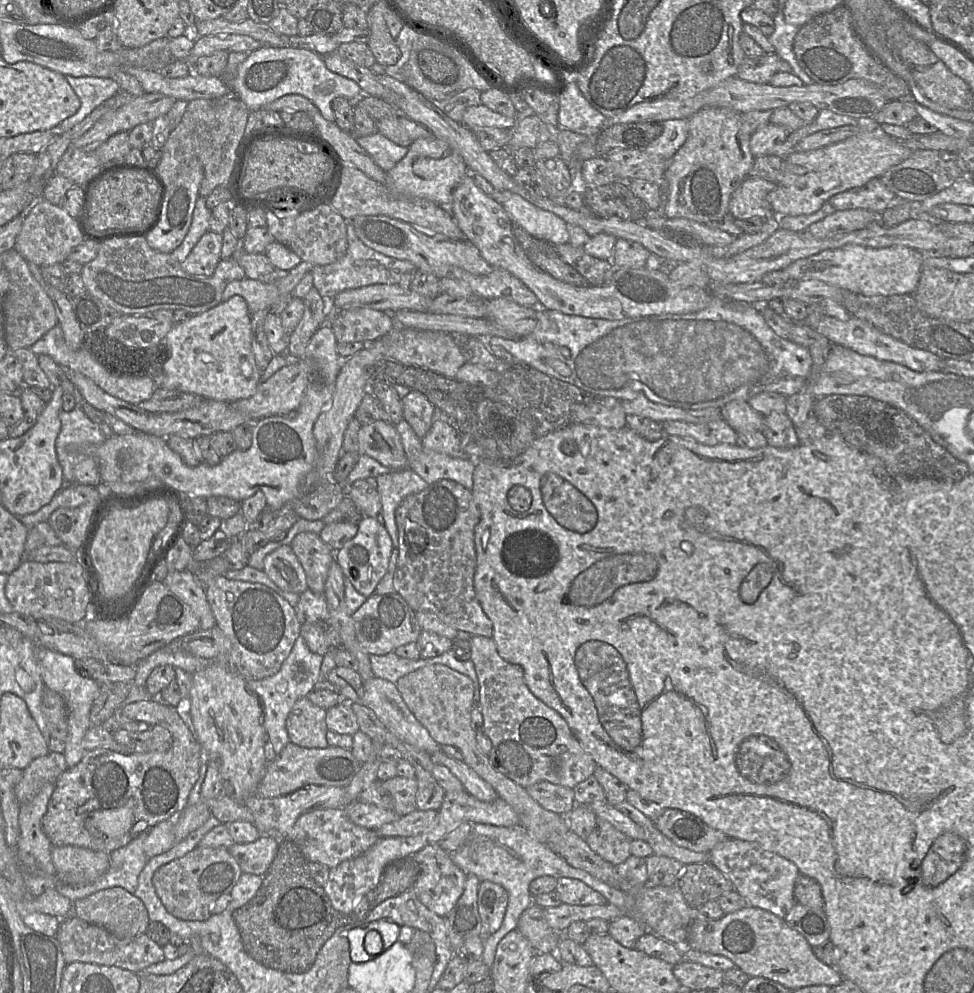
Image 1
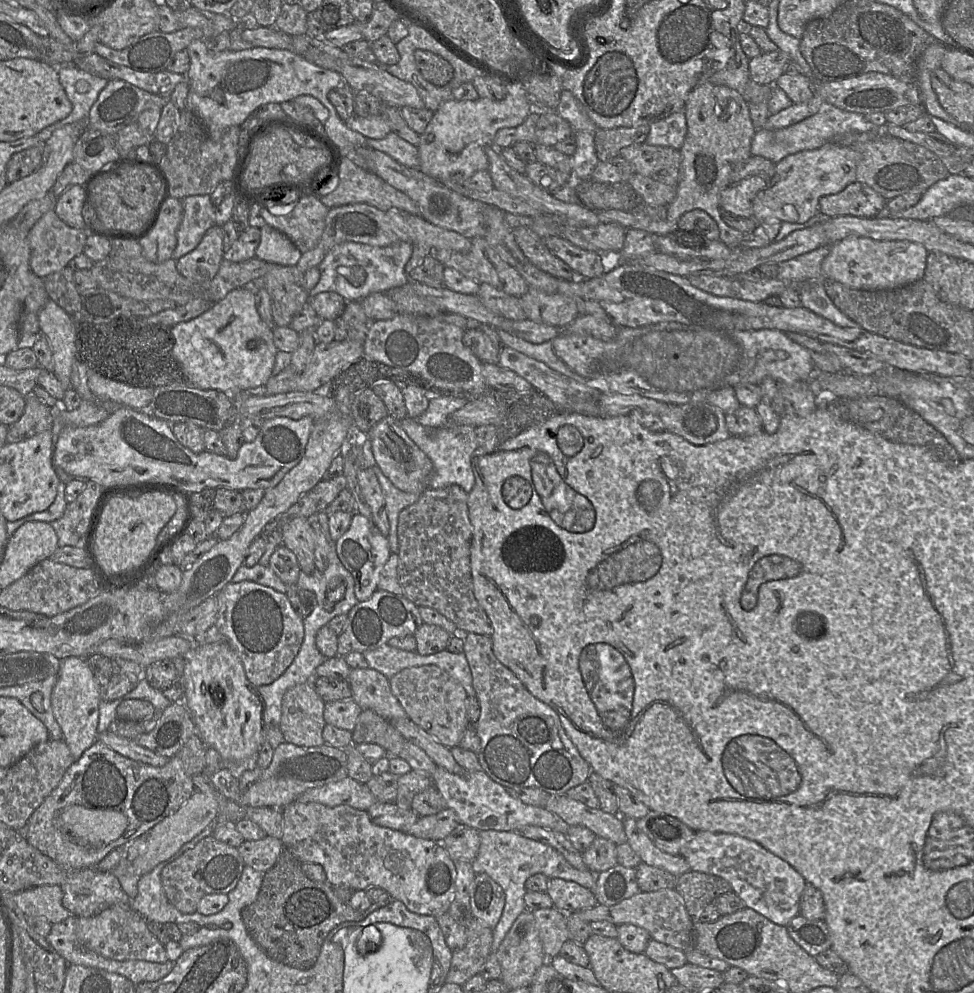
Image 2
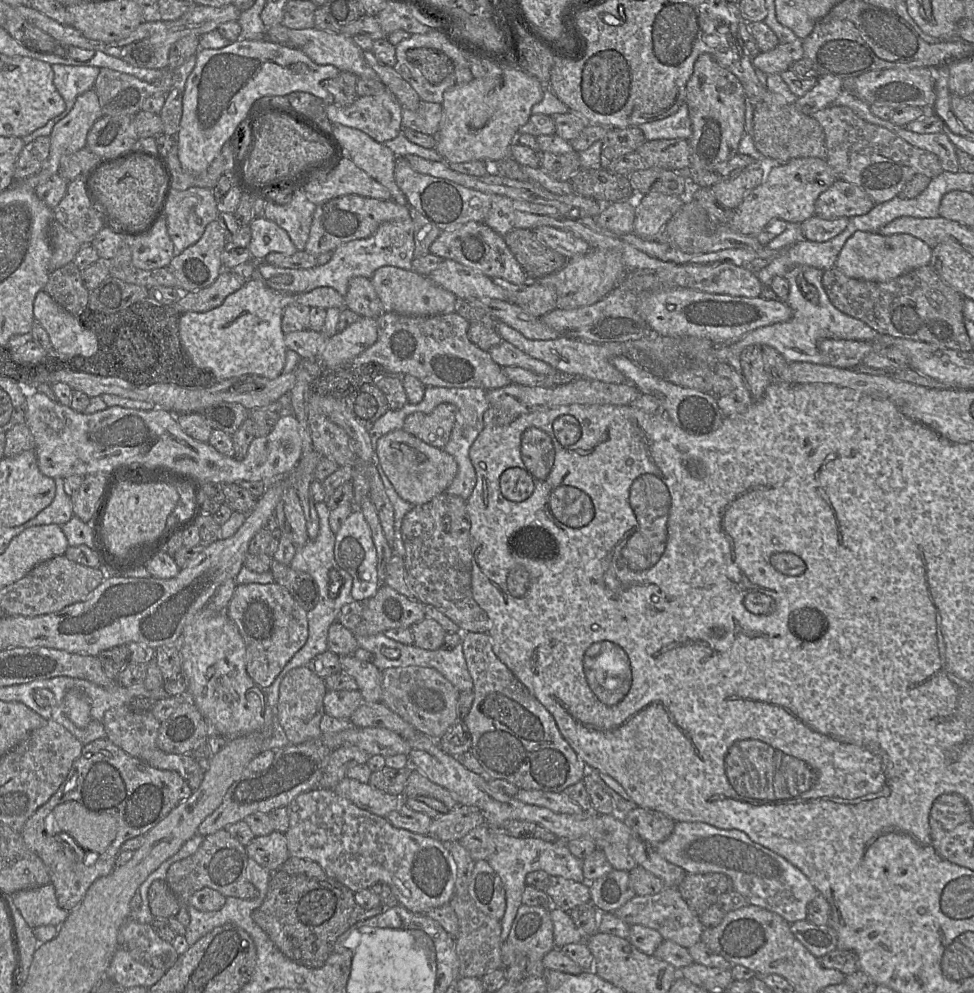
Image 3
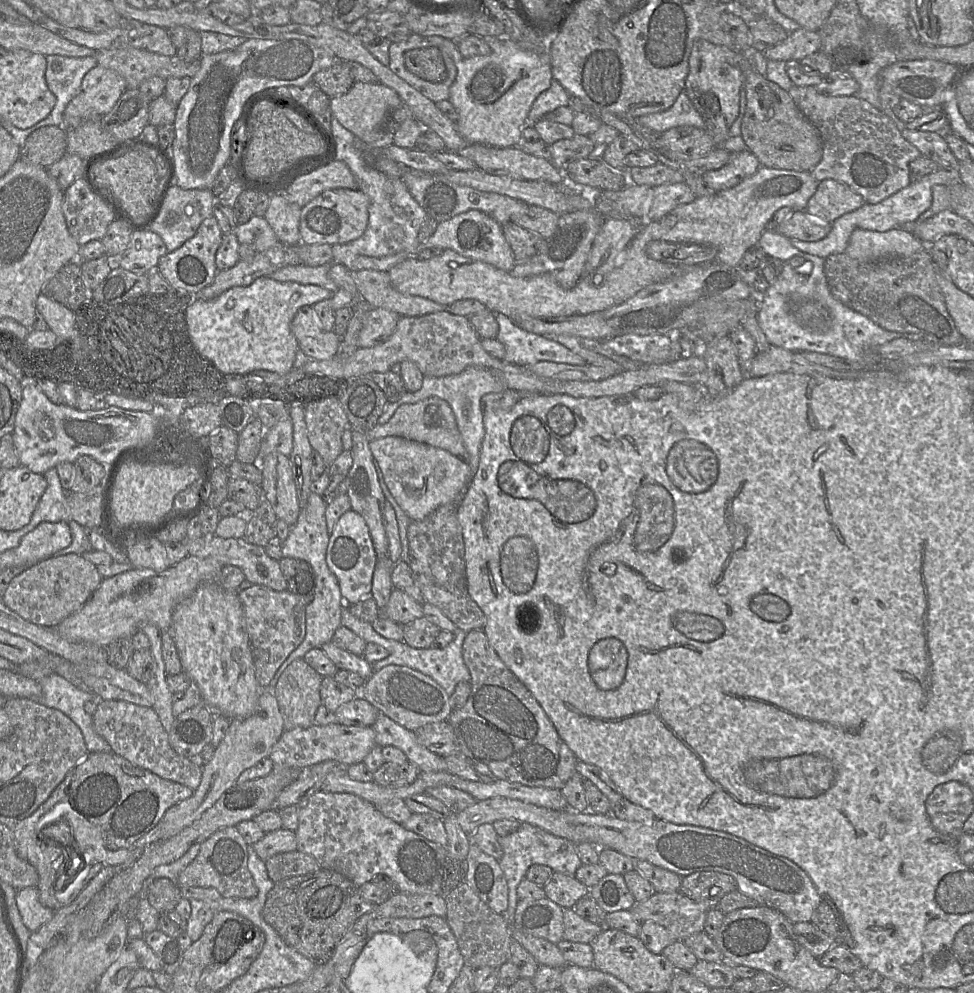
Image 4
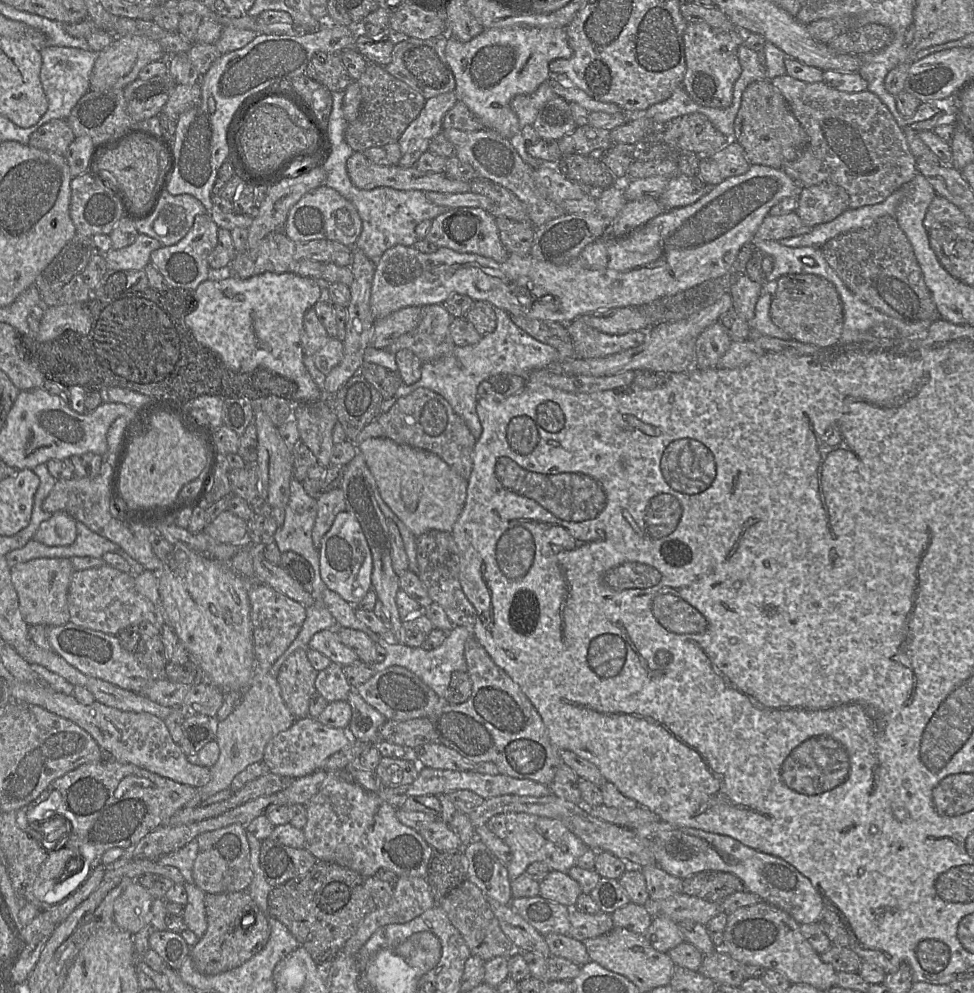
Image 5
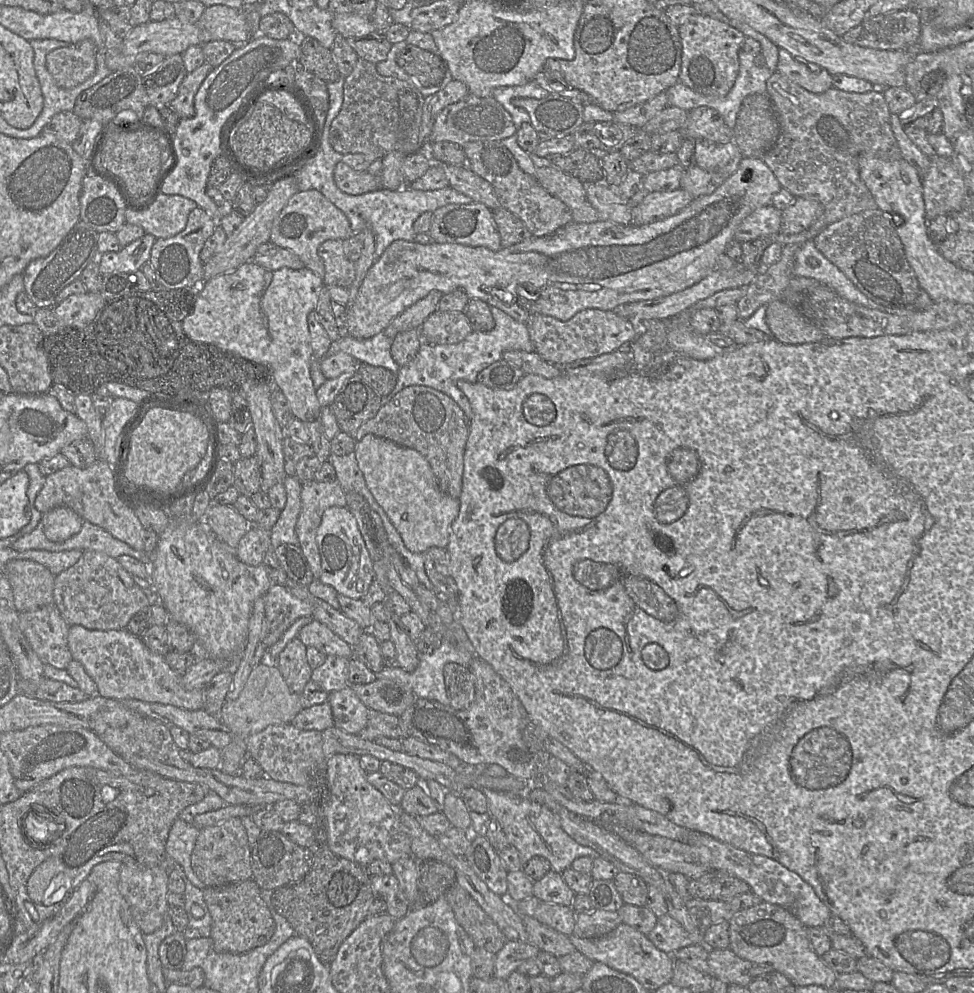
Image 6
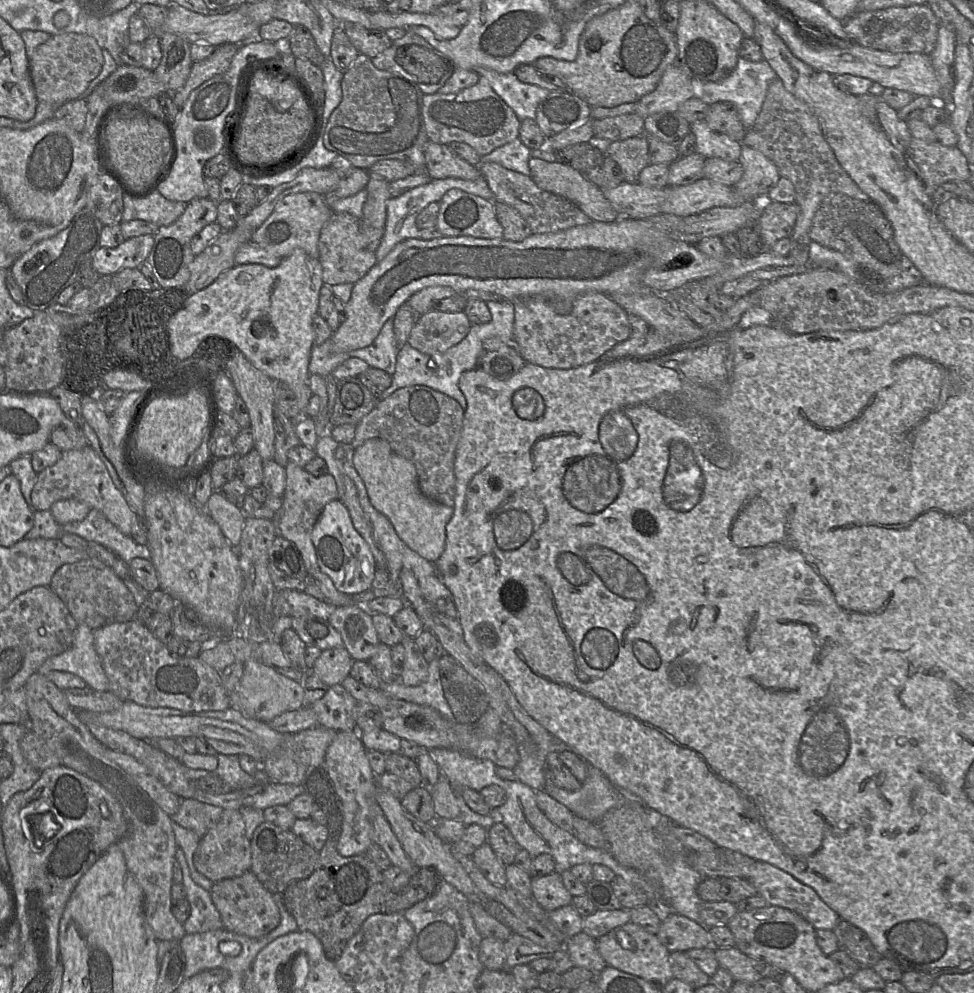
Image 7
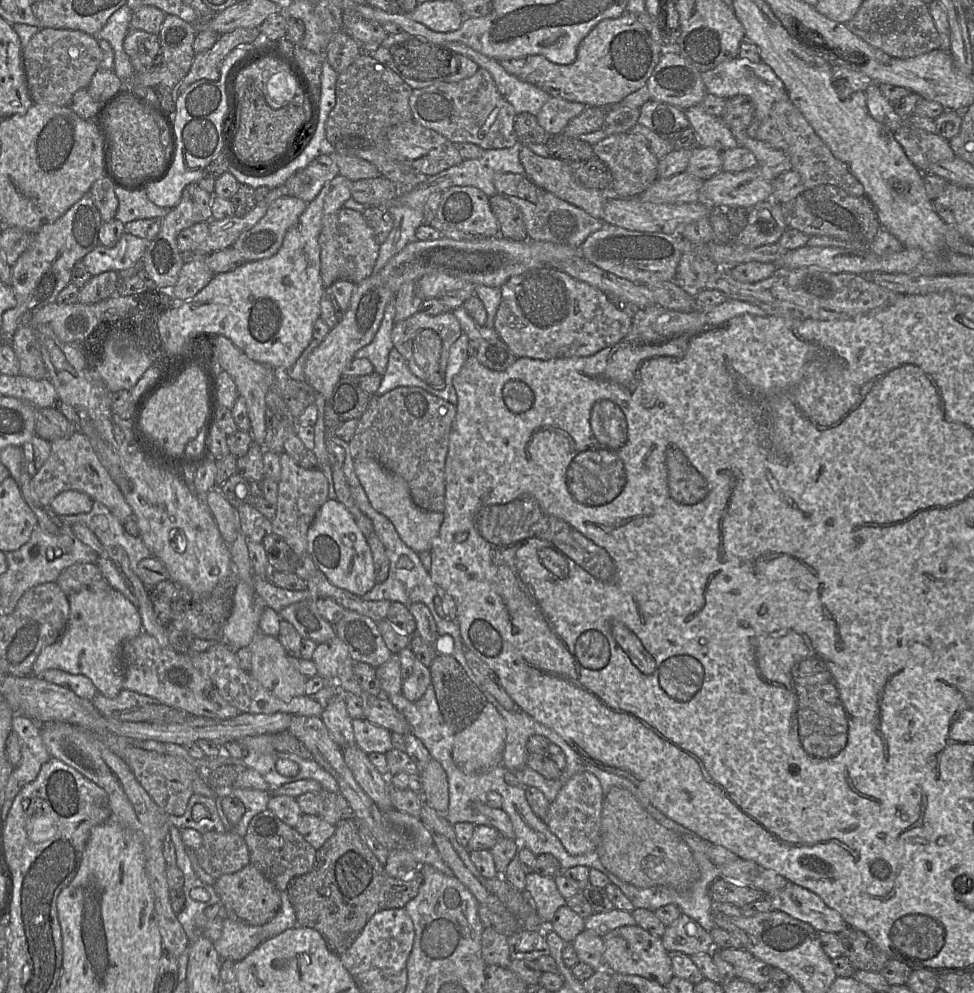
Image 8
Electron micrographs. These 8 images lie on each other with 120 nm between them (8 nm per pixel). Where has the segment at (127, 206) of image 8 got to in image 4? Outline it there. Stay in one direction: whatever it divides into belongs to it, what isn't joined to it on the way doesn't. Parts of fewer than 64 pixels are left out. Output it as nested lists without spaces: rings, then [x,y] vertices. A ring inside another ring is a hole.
[[[174,185],[169,189],[163,207],[150,231],[157,233],[164,241],[167,251],[172,252],[181,247],[197,232],[200,224],[213,216],[215,196],[211,189],[182,189]]]

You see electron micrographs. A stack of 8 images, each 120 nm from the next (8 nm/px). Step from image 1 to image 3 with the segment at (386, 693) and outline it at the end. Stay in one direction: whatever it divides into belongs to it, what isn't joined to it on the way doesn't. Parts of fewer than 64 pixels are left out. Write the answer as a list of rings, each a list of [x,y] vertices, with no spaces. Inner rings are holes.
[[[353,655],[339,656],[339,662],[341,671],[355,679],[363,702],[381,702],[382,672],[372,662],[358,660]]]

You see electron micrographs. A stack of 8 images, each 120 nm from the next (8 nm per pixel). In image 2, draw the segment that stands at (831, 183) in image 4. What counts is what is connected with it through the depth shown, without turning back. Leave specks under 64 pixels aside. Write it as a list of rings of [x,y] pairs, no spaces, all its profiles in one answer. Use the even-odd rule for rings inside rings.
[[[855,181],[837,194],[822,196],[818,211],[827,218],[851,215],[872,218],[883,213],[887,200],[864,183]]]

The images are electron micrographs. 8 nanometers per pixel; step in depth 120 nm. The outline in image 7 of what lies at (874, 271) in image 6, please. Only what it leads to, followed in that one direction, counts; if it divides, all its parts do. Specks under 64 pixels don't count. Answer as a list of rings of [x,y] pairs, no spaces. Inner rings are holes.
[[[832,193],[828,196],[826,196],[822,202],[820,203],[817,211],[815,212],[815,215],[812,220],[811,228],[809,231],[810,239],[818,244],[821,244],[822,246],[825,246],[827,248],[836,250],[841,252],[847,259],[849,259],[853,265],[853,268],[857,271],[857,273],[860,275],[860,284],[862,284],[864,287],[866,287],[868,290],[875,292],[875,293],[894,293],[894,292],[884,292],[883,291],[883,284],[888,281],[893,275],[895,275],[898,272],[899,264],[901,257],[903,255],[902,251],[900,250],[899,246],[897,245],[895,238],[894,238],[894,229],[891,224],[891,222],[887,219],[881,208],[874,202],[869,201],[861,201],[855,198],[851,198],[845,194],[842,193]]]

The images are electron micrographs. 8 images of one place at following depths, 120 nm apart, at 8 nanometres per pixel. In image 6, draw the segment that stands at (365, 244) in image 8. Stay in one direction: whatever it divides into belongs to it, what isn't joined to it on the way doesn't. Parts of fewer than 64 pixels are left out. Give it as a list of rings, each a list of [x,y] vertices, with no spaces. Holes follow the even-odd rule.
[[[326,240],[318,247],[318,255],[325,266],[325,286],[348,288],[355,279],[355,265],[344,254],[343,240]]]

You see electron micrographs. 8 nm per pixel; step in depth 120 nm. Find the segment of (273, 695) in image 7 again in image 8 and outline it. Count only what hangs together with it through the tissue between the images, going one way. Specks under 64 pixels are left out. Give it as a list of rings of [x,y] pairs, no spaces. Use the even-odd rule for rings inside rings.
[[[258,632],[248,648],[252,664],[250,674],[264,688],[284,701],[305,695],[308,679],[291,664],[278,637]]]

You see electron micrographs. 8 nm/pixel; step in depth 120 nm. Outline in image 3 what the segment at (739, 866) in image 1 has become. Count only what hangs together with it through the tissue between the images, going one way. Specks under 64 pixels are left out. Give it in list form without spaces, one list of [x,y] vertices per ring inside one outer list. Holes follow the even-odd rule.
[[[675,822],[673,832],[669,836],[669,838],[666,839],[664,842],[652,847],[665,860],[676,866],[681,867],[686,872],[686,874],[722,873],[727,875],[733,882],[733,889],[742,894],[745,898],[747,898],[750,904],[763,907],[767,910],[779,914],[790,924],[796,921],[805,920],[807,918],[808,904],[816,896],[817,893],[820,893],[800,869],[798,869],[788,860],[773,852],[772,850],[752,841],[746,834],[738,830],[721,830],[702,822]]]

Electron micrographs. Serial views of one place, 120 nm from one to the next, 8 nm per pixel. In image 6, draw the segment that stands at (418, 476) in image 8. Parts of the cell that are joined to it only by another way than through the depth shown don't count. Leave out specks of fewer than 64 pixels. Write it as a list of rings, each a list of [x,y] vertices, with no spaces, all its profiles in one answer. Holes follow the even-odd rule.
[[[413,385],[402,389],[377,414],[362,424],[355,440],[366,434],[388,439],[395,444],[418,451],[429,462],[440,489],[458,499],[462,491],[464,452],[470,431],[468,417],[458,404],[432,387]]]

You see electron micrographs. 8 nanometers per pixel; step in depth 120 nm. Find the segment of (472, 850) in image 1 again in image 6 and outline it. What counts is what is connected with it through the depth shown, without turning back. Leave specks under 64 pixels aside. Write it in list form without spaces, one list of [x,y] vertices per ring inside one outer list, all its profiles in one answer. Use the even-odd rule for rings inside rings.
[[[481,789],[488,803],[488,813],[501,824],[510,846],[520,853],[522,867],[535,856],[546,858],[552,870],[562,873],[571,867],[573,861],[580,857],[600,857],[599,853],[590,847],[582,846],[572,839],[561,827],[555,813],[545,805],[533,802],[523,793],[500,793]]]

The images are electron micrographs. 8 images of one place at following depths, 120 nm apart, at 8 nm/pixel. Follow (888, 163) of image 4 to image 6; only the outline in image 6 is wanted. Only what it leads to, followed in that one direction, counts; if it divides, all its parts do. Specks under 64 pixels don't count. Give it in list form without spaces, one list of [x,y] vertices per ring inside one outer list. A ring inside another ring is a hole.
[[[776,71],[767,80],[766,93],[772,102],[780,132],[774,146],[762,159],[783,188],[795,197],[815,197],[822,204],[822,214],[807,229],[811,232],[811,239],[833,222],[878,208],[873,195],[860,177],[859,155],[868,153],[885,161],[902,158],[891,128],[891,112],[882,90],[875,87],[870,92],[854,93],[832,87],[824,93],[815,94]]]

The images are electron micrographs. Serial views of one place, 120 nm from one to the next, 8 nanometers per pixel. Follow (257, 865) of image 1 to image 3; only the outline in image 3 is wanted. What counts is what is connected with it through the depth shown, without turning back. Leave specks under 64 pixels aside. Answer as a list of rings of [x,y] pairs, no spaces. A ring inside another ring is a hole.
[[[278,831],[255,837],[246,846],[246,851],[249,858],[271,873],[280,869],[290,857],[286,835]]]

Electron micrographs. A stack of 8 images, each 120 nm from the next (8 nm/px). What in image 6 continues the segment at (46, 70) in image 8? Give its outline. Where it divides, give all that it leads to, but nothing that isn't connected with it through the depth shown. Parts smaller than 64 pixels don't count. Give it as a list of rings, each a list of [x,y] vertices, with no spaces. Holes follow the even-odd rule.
[[[85,39],[52,50],[46,56],[46,67],[59,87],[74,88],[95,73],[97,52],[94,42]]]

